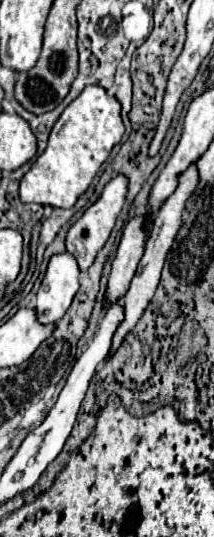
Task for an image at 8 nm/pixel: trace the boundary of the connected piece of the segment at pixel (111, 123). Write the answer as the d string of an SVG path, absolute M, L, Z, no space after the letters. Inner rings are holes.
M86 86L82 94L66 106L56 120L46 150L32 162L20 180L20 200L54 208L72 208L76 200L90 188L114 144L120 142L124 124L120 120L120 102L108 96L100 86Z

